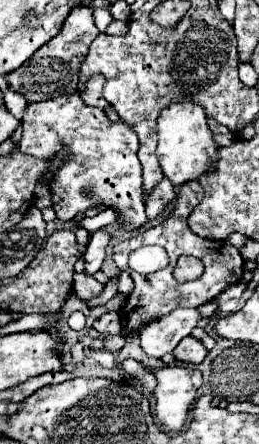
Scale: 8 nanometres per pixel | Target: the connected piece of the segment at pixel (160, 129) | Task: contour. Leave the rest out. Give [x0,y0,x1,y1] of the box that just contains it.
[156,101,218,185]

